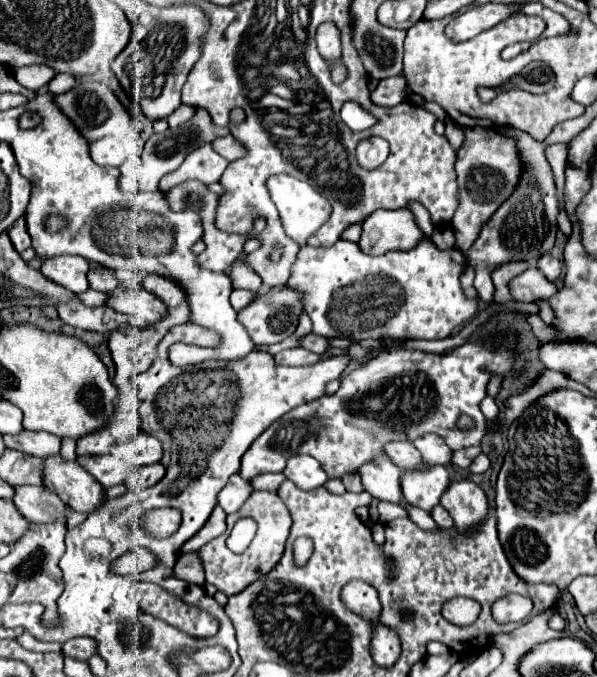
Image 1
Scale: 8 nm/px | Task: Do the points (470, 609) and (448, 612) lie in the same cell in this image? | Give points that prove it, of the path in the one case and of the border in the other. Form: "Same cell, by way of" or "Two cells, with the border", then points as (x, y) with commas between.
Same cell, by way of (458, 612)

